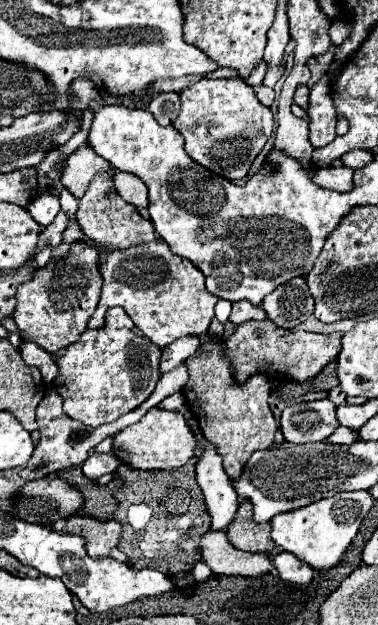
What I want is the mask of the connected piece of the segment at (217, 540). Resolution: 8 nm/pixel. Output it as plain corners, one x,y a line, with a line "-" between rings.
206,532
200,542
200,552
202,560
210,566
214,574
224,574
224,576
244,576
244,578
260,578
272,570
272,560
266,554
250,554
236,550
228,538
226,532

